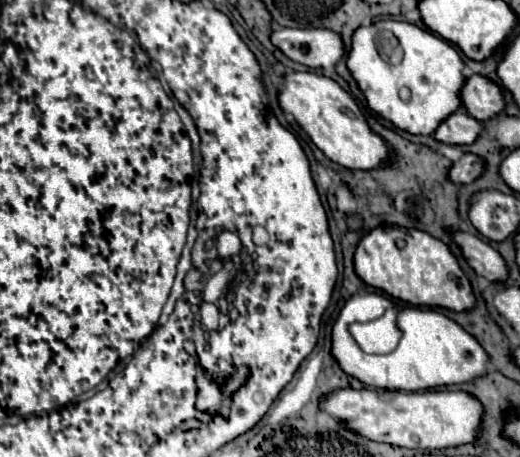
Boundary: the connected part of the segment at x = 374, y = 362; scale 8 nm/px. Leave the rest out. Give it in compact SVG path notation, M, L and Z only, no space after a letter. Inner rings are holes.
M377 293L353 295L347 305L341 309L335 325L333 325L333 357L341 365L341 369L361 383L369 387L381 387L389 391L423 391L431 387L447 387L467 383L477 379L479 375L487 375L489 355L477 343L473 335L469 335L463 327L459 327L453 319L443 313L419 307L405 307L399 311L397 329L401 331L401 341L395 351L387 355L369 355L365 353L353 335L349 333L349 325L357 321L371 321L381 317L393 303Z

